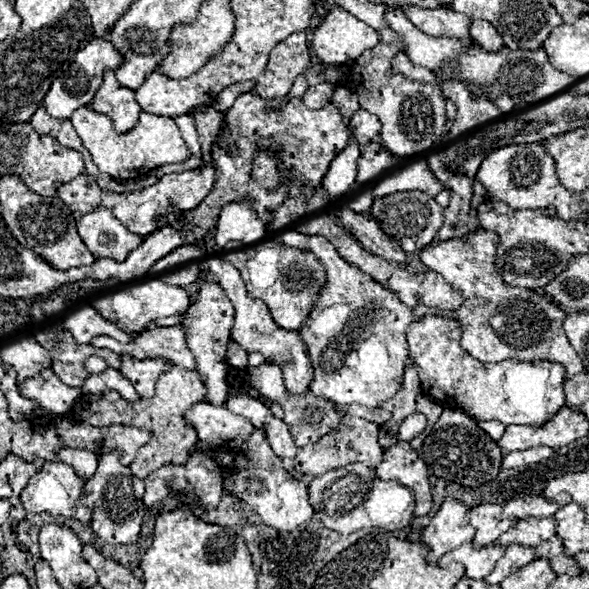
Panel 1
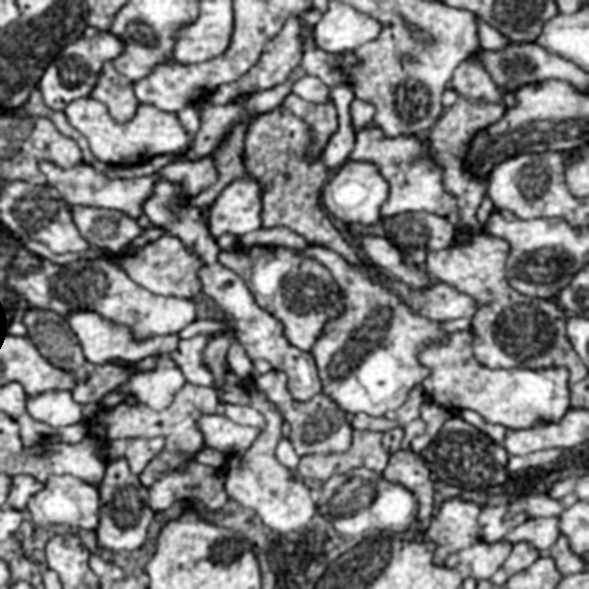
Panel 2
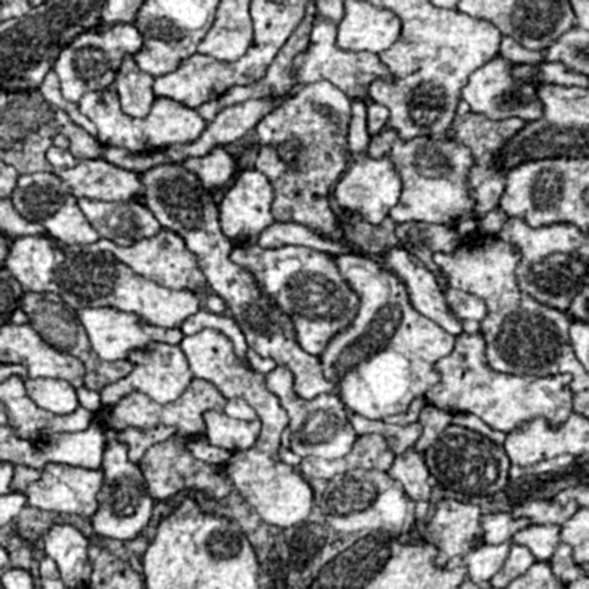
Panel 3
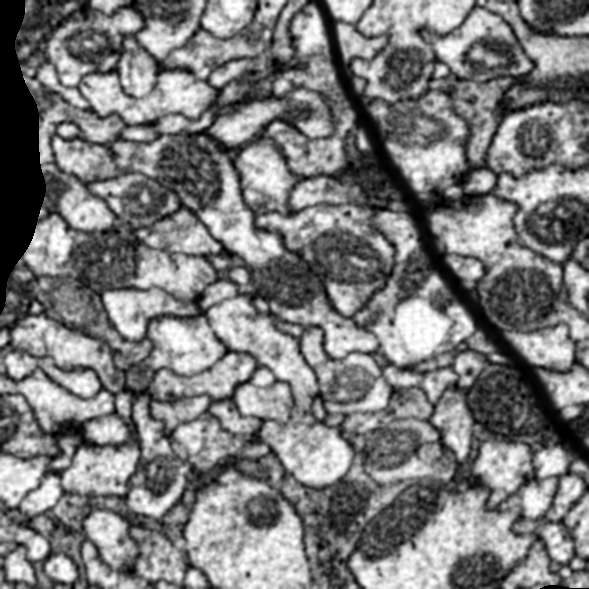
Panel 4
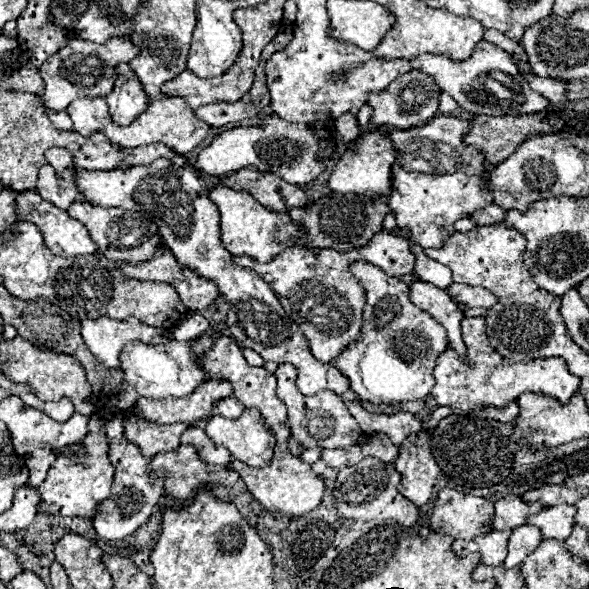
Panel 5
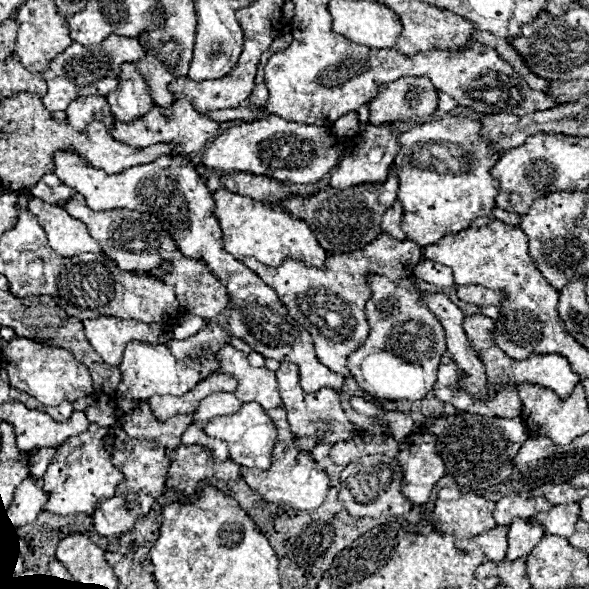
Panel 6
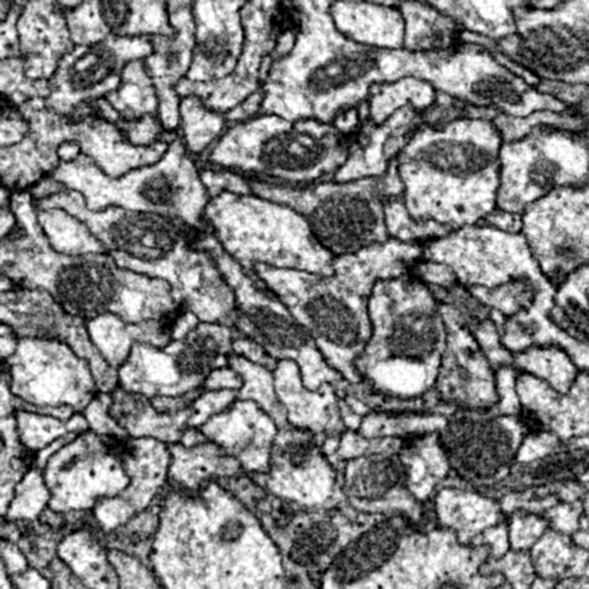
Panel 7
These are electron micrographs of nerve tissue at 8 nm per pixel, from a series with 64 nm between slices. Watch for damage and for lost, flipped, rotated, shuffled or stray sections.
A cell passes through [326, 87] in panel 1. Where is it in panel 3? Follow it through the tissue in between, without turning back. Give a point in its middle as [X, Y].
[301, 196]

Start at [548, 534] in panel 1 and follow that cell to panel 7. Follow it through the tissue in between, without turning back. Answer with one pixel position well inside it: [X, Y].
[565, 518]

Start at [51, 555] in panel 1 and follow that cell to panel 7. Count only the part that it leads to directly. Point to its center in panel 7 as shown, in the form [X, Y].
[79, 552]

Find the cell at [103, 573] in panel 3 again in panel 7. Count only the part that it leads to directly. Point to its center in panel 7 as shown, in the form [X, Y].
[139, 588]

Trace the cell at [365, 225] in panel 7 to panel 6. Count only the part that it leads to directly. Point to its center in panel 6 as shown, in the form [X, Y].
[344, 220]

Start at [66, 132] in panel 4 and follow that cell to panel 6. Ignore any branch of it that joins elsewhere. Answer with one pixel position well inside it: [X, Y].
[172, 189]

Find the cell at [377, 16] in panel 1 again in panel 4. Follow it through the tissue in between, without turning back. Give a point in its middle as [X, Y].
[406, 1]

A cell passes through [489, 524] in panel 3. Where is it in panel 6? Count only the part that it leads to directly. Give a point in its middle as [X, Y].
[508, 508]

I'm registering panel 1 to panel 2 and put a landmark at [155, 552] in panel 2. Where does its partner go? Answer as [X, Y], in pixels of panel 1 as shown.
[151, 543]

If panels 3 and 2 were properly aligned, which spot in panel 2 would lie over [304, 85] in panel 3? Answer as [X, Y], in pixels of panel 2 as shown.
[289, 85]

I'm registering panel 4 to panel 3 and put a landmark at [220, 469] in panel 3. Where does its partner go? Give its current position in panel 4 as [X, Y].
[252, 439]

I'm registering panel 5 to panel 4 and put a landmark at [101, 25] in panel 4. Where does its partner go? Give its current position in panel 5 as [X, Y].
[92, 51]

